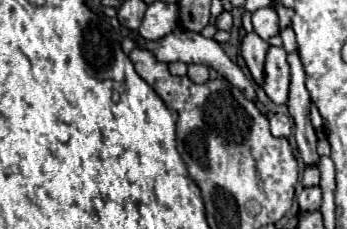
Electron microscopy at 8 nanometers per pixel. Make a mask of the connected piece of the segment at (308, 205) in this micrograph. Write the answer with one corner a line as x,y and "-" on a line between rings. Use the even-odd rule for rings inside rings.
313,186
313,188
305,188
299,196
299,208
301,212
315,212
321,208
321,188

